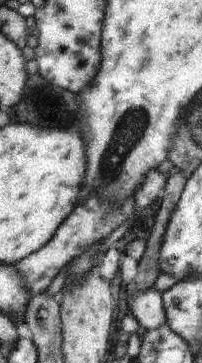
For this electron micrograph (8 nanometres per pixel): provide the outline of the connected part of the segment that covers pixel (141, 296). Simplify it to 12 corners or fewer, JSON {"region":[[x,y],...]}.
{"region":[[154,288],[128,298],[130,314],[145,330],[166,323],[162,293]]}

